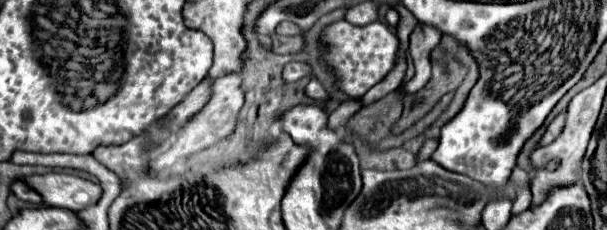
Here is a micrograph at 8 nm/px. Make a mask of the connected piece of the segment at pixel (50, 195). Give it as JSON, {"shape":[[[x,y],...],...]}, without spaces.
{"shape":[[[49,172],[21,178],[27,186],[43,196],[43,202],[47,206],[59,206],[77,212],[95,204],[101,198],[101,186],[87,182],[79,176]]]}

